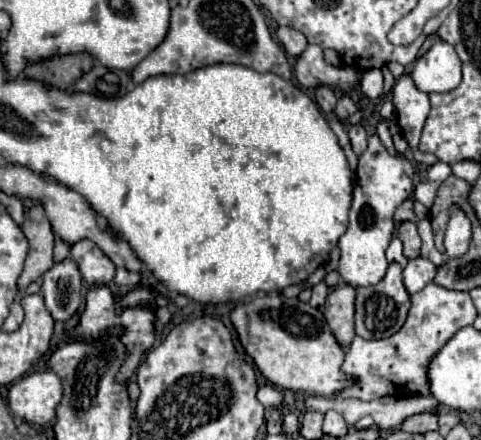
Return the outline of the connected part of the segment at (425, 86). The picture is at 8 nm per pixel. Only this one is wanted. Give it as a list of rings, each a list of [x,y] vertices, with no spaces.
[[[437,40],[417,58],[411,76],[421,92],[449,92],[461,82],[461,60],[451,44]]]

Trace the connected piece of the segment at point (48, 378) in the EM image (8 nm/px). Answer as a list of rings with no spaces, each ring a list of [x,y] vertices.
[[[33,372],[17,380],[9,390],[9,410],[29,424],[49,424],[55,420],[55,408],[61,402],[61,378],[51,372]]]

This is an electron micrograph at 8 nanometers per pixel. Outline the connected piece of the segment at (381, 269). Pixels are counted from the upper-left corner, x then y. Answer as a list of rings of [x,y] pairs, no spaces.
[[[379,136],[369,138],[367,150],[359,156],[359,166],[355,172],[355,188],[353,188],[353,204],[349,210],[349,226],[347,232],[339,238],[339,274],[343,282],[359,288],[377,284],[387,272],[385,250],[395,232],[393,214],[413,194],[415,188],[415,166],[403,158],[393,156],[381,144]]]

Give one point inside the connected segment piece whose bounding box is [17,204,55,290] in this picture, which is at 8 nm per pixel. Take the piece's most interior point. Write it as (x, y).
(36, 227)

